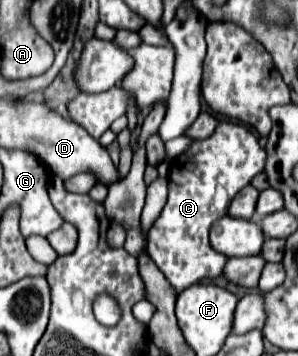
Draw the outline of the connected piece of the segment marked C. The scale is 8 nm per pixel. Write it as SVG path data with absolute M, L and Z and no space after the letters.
M222 121L218 125L218 129L214 131L214 135L210 135L208 139L202 139L202 141L194 141L186 153L182 153L170 161L168 203L148 231L148 255L160 267L160 271L166 275L168 283L174 287L176 293L184 291L186 287L190 287L202 279L216 279L222 275L228 257L210 245L210 237L208 237L210 227L214 225L214 221L228 215L230 201L258 173L262 173L264 167L266 167L266 149L260 147L258 137L248 127L244 127L240 123L230 123L230 121Z

